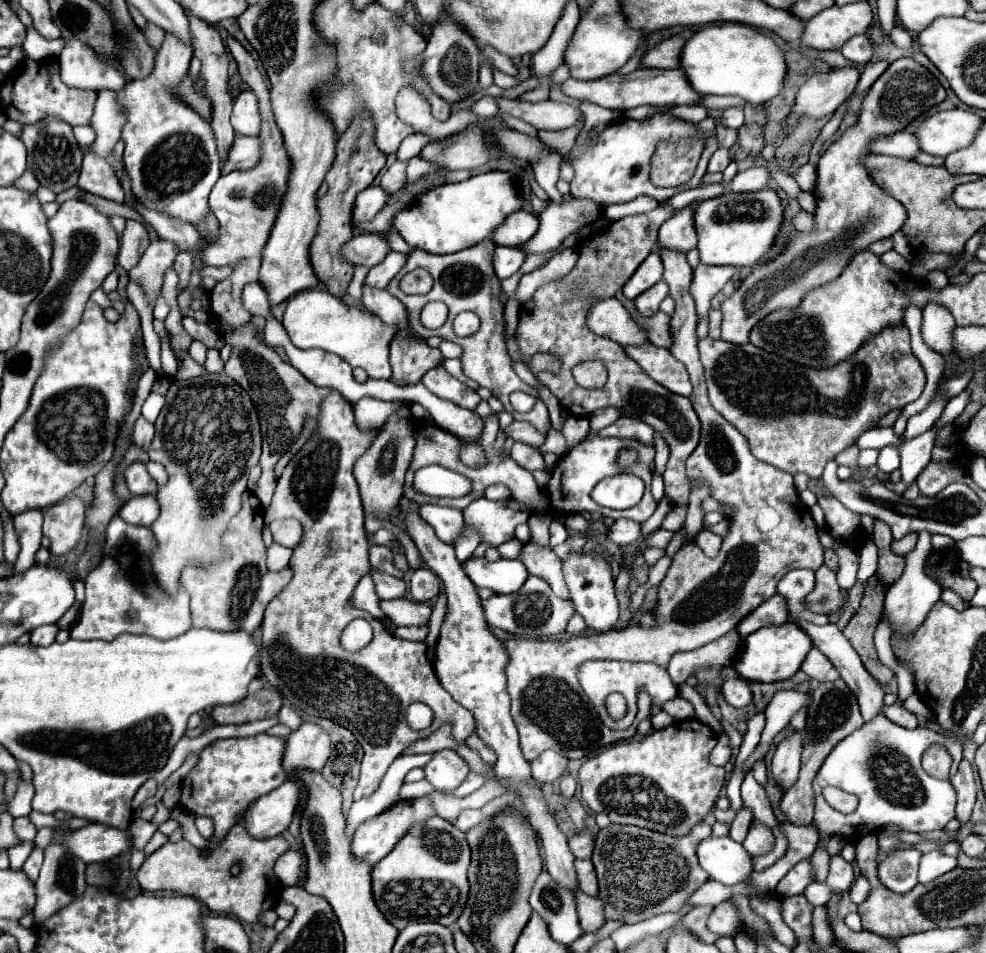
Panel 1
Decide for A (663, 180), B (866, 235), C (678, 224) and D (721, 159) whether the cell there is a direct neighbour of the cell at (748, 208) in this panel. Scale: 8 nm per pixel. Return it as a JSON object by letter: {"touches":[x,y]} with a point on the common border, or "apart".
{"A":"apart","B":{"touches":[759,264]},"C":{"touches":[694,225]},"D":"apart"}

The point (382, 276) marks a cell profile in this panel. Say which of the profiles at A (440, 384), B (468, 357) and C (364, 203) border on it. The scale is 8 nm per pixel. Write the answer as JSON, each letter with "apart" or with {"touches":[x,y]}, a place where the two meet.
{"A":"apart","B":{"touches":[398,271]},"C":"apart"}

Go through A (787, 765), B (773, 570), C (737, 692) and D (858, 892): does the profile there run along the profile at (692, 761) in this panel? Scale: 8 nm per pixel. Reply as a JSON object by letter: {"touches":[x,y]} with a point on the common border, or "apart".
{"A":"apart","B":{"touches":[612,743]},"C":"apart","D":"apart"}

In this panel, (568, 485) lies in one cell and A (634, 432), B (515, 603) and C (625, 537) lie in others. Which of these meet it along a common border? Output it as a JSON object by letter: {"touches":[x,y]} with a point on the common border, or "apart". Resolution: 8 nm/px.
{"A":{"touches":[626,438]},"B":"apart","C":{"touches":[629,518]}}

